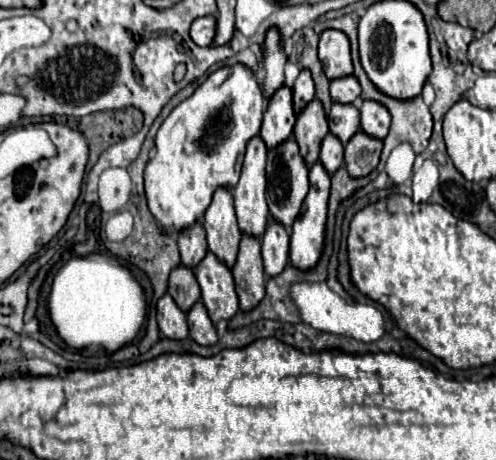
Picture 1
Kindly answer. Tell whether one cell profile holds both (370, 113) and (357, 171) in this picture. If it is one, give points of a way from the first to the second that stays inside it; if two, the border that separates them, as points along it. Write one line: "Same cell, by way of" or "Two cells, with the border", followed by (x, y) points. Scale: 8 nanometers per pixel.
Two cells, with the border (360, 129), (363, 130), (363, 132), (366, 132), (367, 134), (374, 136), (375, 138), (380, 138), (383, 141)

